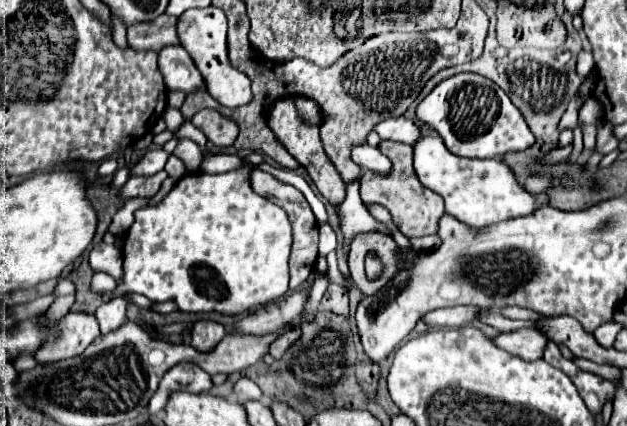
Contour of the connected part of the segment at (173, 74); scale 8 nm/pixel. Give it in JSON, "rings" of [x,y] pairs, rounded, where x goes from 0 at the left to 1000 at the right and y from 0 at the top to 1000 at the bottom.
{"rings":[[[266,108],[254,122],[254,164],[270,211],[308,221],[324,211],[327,192],[292,108]]]}

